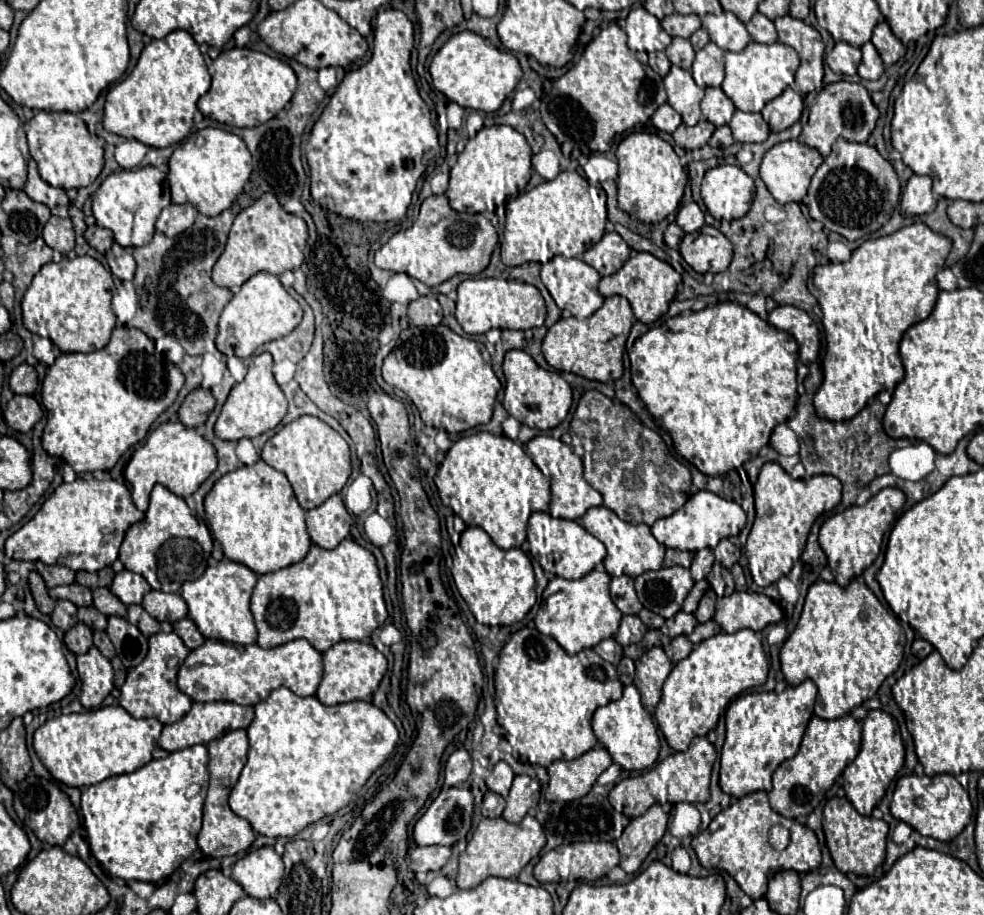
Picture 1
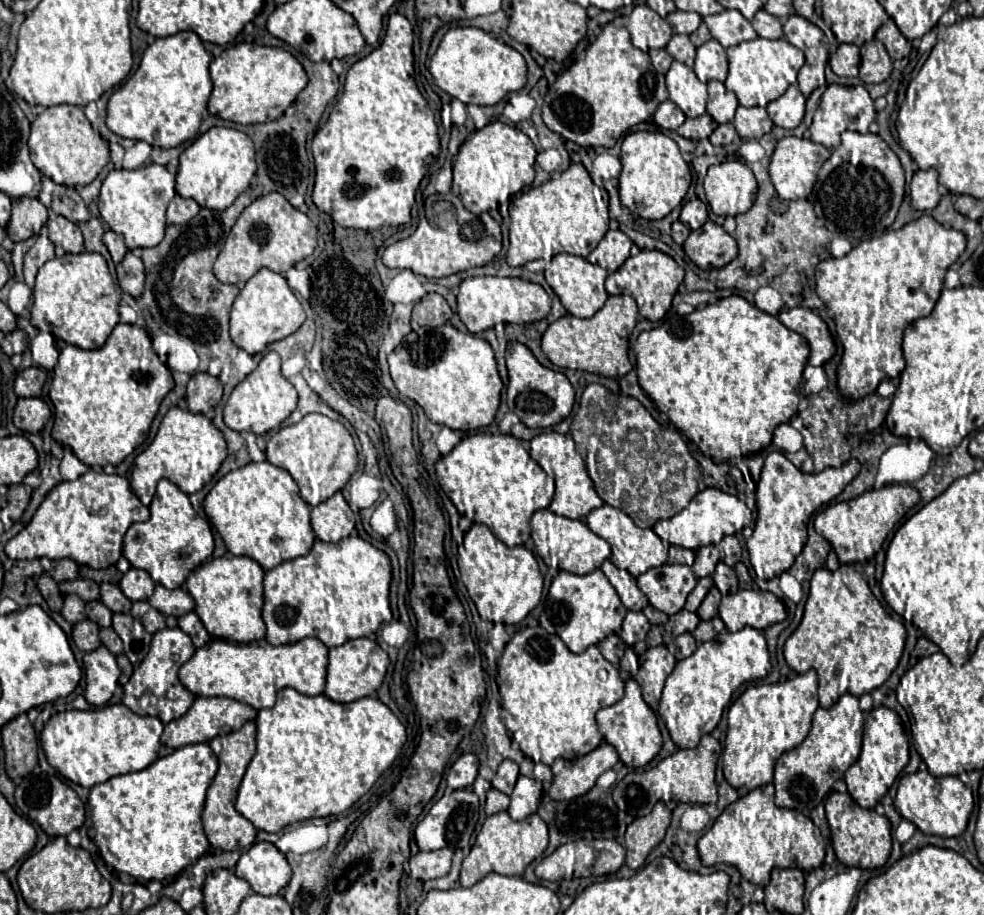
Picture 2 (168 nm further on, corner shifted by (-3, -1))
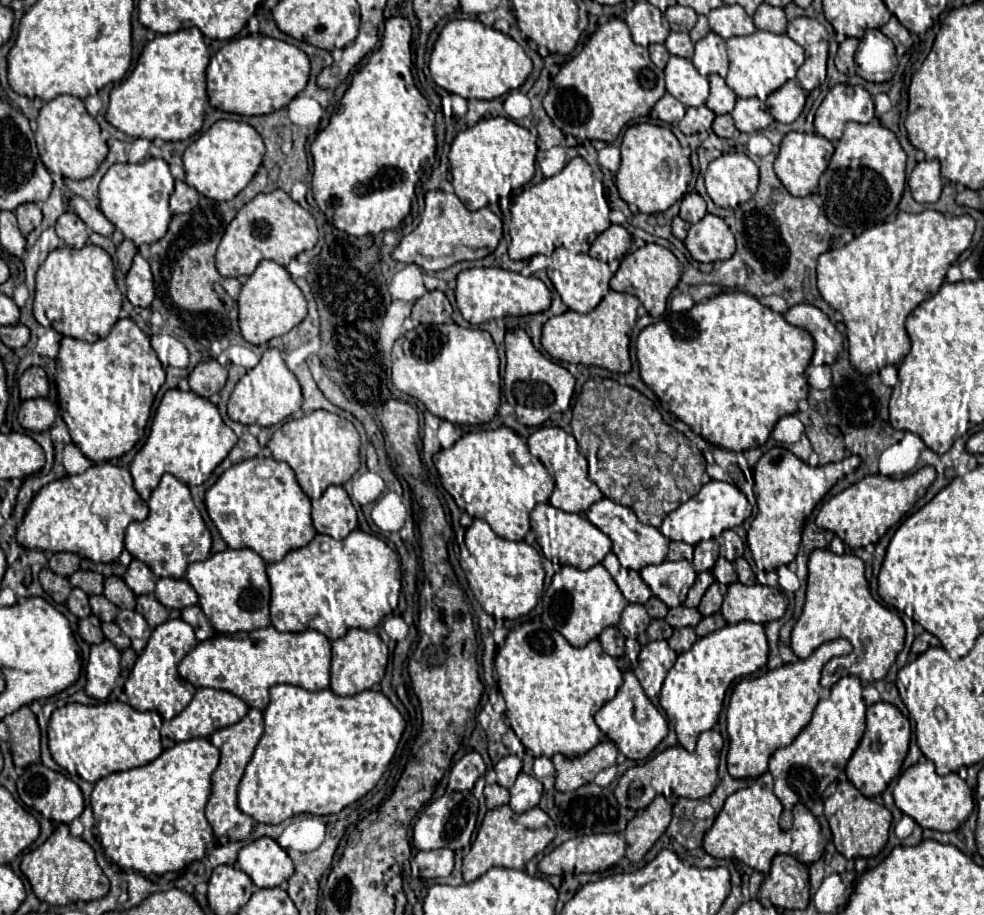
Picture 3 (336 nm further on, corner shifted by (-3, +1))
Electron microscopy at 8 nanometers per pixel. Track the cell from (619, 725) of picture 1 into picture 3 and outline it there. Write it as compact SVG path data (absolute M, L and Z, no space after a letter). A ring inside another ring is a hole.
M633 672L623 674L623 686L619 688L617 696L609 700L597 714L595 722L601 728L603 734L607 734L621 754L625 754L631 760L645 760L657 744L667 736L667 722L661 716L661 712L651 704L651 700L645 696L639 680Z

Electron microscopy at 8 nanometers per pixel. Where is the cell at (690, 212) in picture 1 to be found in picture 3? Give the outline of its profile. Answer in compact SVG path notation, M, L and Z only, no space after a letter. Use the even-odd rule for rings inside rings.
M697 192L685 194L685 198L683 198L683 202L681 202L681 212L679 212L679 216L681 216L683 220L687 220L689 224L697 224L705 214L707 214L707 210L705 210L705 200L703 200Z

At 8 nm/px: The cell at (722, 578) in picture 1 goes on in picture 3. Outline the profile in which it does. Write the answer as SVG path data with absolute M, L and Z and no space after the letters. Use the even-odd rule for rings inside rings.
M719 558L711 572L717 578L717 582L719 584L725 584L725 586L729 586L729 584L733 584L737 580L737 572L735 572L733 564L729 560L725 560L725 558Z

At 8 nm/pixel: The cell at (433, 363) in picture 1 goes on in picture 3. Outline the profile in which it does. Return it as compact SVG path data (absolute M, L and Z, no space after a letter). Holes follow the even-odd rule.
M455 322L417 326L393 346L393 386L425 404L441 420L453 424L485 424L497 416L501 402L501 376L497 346L489 332L461 328Z

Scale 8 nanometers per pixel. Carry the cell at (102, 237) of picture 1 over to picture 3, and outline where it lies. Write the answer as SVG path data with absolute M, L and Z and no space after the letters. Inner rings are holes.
M123 240L123 242L117 246L117 260L119 260L119 266L121 266L123 272L129 270L131 260L133 260L135 254L137 254L137 248L135 248L135 244L131 244L131 240Z

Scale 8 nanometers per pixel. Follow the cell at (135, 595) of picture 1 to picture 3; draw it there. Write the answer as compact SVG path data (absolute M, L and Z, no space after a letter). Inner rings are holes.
M133 560L123 576L125 584L135 592L135 596L141 594L153 594L155 584L157 584L157 576L139 560Z

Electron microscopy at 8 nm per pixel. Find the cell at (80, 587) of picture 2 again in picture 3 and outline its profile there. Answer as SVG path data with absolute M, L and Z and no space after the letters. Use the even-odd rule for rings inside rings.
M77 570L69 576L69 582L73 588L81 588L83 592L91 594L103 594L103 576L87 570Z

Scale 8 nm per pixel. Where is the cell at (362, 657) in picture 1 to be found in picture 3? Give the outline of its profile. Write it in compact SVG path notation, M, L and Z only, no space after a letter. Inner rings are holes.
M349 630L339 640L331 642L333 660L331 660L331 690L339 696L353 696L365 690L371 690L381 682L387 668L387 646L375 632L367 630Z

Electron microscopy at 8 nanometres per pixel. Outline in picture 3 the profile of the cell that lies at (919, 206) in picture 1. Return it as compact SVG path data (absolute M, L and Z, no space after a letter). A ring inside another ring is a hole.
M939 160L919 162L909 176L909 188L917 202L937 202L943 188L943 180L939 174Z

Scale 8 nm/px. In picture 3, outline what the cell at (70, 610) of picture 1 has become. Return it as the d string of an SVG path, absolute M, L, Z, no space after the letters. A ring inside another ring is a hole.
M73 588L69 598L67 598L67 608L71 614L75 614L77 618L87 618L91 614L91 608L89 608L89 602L87 602L87 594L79 588Z

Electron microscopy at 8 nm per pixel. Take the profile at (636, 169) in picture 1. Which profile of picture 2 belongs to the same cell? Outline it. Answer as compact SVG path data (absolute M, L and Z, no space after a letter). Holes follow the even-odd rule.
M629 132L621 142L621 162L621 204L645 220L665 218L675 206L681 204L691 186L689 164L683 160L675 140L661 132Z

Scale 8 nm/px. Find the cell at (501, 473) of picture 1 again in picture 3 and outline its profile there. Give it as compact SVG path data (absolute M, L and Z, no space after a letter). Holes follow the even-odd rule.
M505 426L463 434L451 448L435 454L435 466L443 488L455 498L457 506L471 518L485 520L505 540L525 538L531 510L541 502L549 502L555 488L553 476L539 458L531 456L527 442Z

